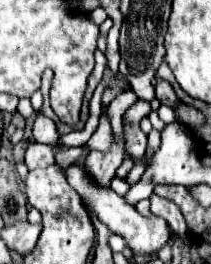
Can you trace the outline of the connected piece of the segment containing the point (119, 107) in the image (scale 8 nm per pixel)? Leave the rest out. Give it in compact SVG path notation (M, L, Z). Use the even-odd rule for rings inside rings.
M128 90L124 94L118 94L118 98L114 98L114 102L110 102L108 106L108 118L110 118L110 124L112 124L112 130L114 130L115 139L120 140L125 144L126 138L124 138L124 128L122 128L122 116L124 112L138 100L138 96Z

